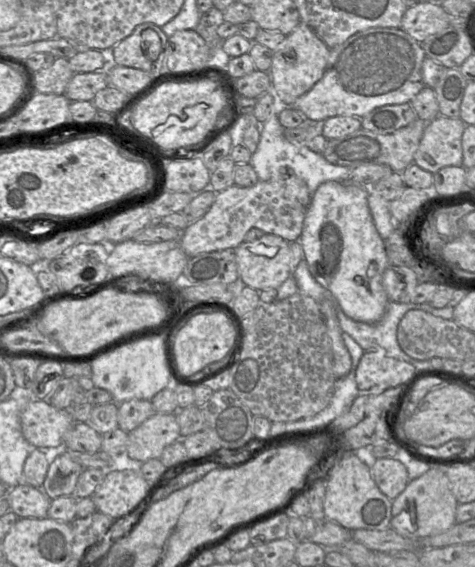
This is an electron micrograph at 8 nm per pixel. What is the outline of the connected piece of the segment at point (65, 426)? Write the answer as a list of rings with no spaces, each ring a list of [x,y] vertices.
[[[32,399],[20,417],[23,436],[37,449],[63,449],[65,435],[74,423],[69,410],[57,409],[48,400]]]

